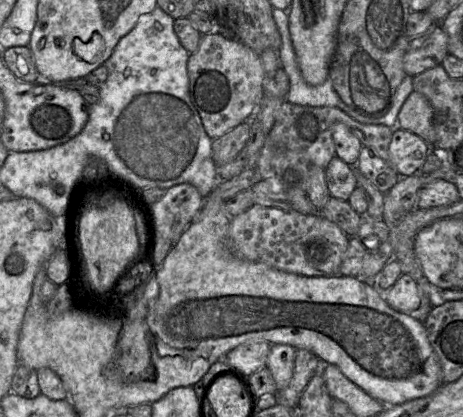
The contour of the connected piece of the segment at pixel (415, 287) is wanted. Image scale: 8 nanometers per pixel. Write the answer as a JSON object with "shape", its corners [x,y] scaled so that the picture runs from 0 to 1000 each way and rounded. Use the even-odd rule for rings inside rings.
{"shape":[[[868,657],[840,695],[823,703],[842,736],[879,753],[894,753],[909,727],[905,683],[881,657]]]}

